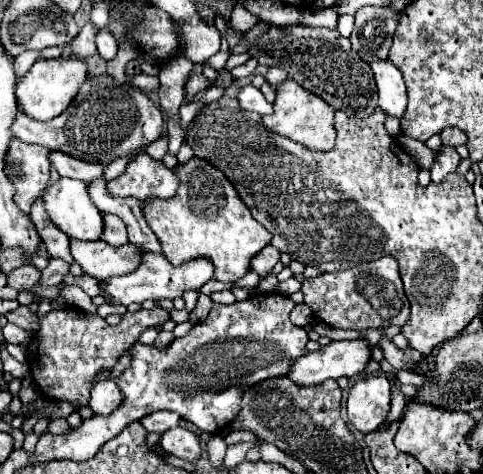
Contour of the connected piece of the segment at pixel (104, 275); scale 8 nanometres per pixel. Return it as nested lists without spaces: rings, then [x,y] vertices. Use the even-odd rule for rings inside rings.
[[[70,240],[72,258],[82,266],[82,270],[98,280],[108,280],[110,276],[134,272],[146,254],[142,246],[124,244],[112,246],[102,240],[98,242],[82,242]]]

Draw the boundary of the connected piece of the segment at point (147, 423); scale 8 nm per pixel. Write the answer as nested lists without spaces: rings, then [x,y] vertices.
[[[152,412],[150,416],[144,416],[140,422],[142,422],[142,426],[144,426],[148,432],[164,434],[166,430],[178,426],[180,416],[178,416],[176,412]]]

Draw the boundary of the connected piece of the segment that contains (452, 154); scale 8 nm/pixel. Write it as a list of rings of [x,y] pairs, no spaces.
[[[442,146],[442,150],[438,152],[436,156],[436,162],[432,164],[430,168],[430,174],[432,174],[432,182],[438,184],[444,180],[444,176],[448,176],[450,172],[456,172],[460,164],[460,156],[456,152],[456,148],[452,146]]]

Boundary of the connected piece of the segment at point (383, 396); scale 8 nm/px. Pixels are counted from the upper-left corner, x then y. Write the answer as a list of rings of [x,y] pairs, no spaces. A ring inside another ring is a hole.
[[[370,376],[358,380],[348,396],[348,418],[362,434],[374,432],[390,412],[390,380]]]

